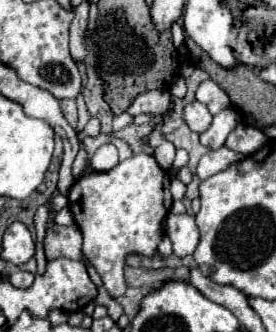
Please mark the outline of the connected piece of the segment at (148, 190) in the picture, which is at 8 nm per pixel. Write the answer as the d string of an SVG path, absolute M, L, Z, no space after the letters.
M138 153L124 161L120 161L110 171L92 171L76 179L68 193L68 209L74 215L74 221L82 233L82 253L84 257L96 267L100 273L106 291L116 299L126 291L124 283L124 259L128 255L144 255L152 257L156 253L158 243L164 237L164 219L172 207L172 195L170 195L170 175L166 169L158 165L154 155Z

